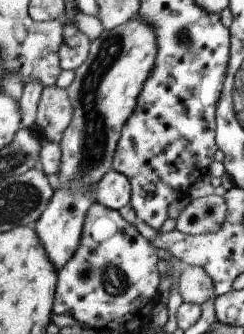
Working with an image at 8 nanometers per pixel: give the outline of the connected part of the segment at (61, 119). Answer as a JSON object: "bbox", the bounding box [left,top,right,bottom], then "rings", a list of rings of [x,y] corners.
{"bbox":[37,87,74,145],"rings":[[[45,87],[37,113],[37,132],[43,140],[60,145],[64,132],[70,127],[74,105],[67,88]]]}

